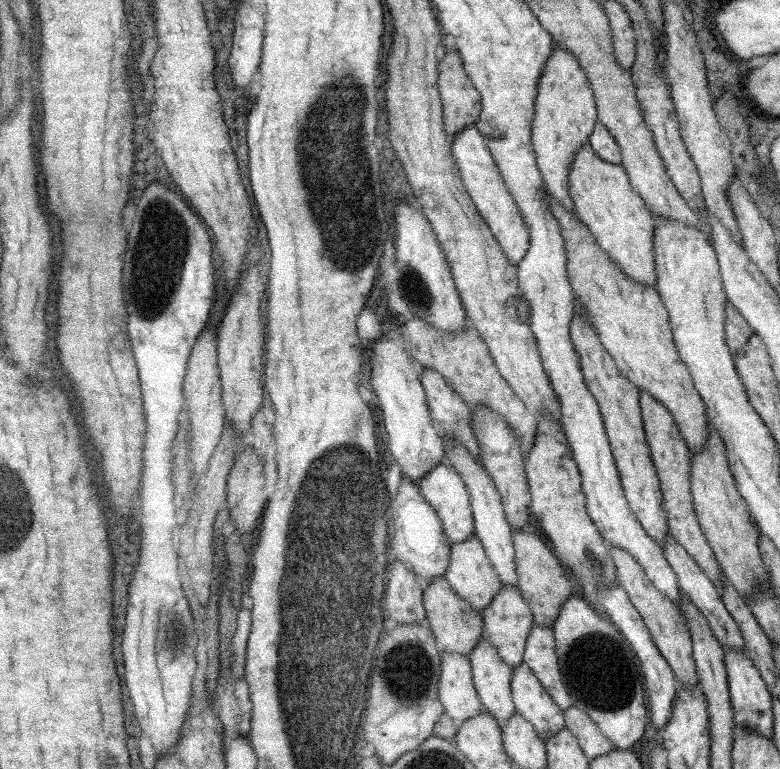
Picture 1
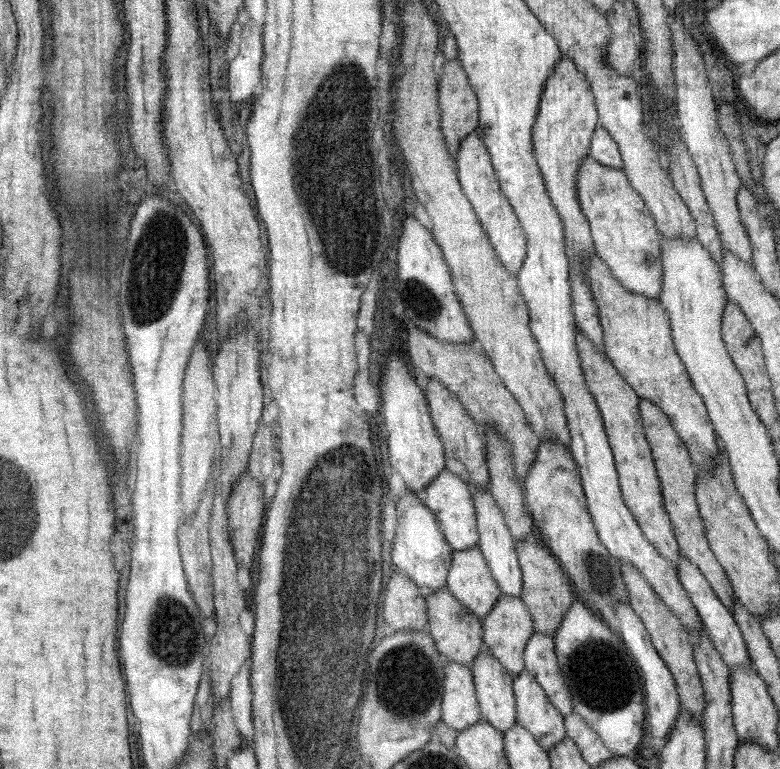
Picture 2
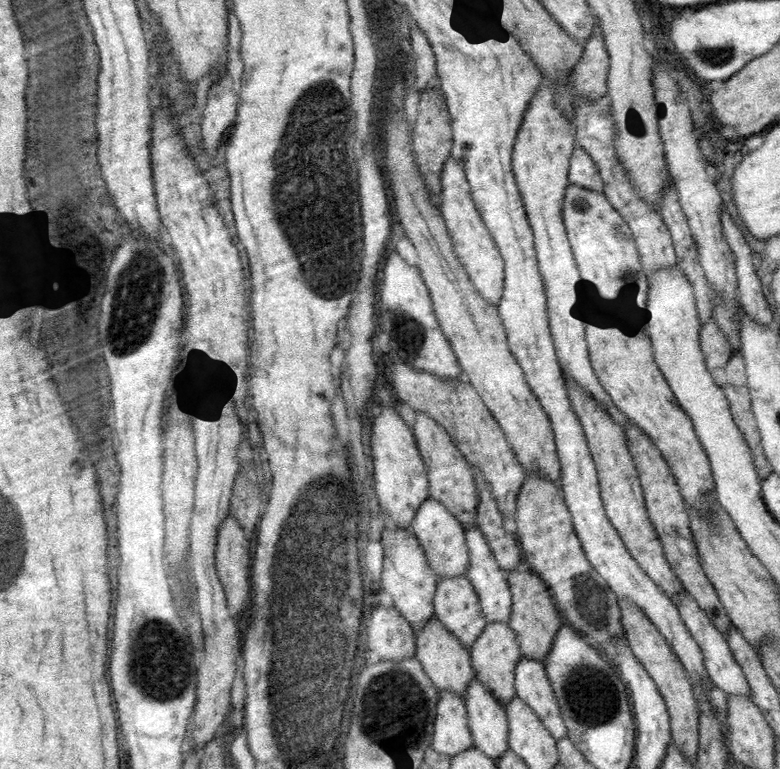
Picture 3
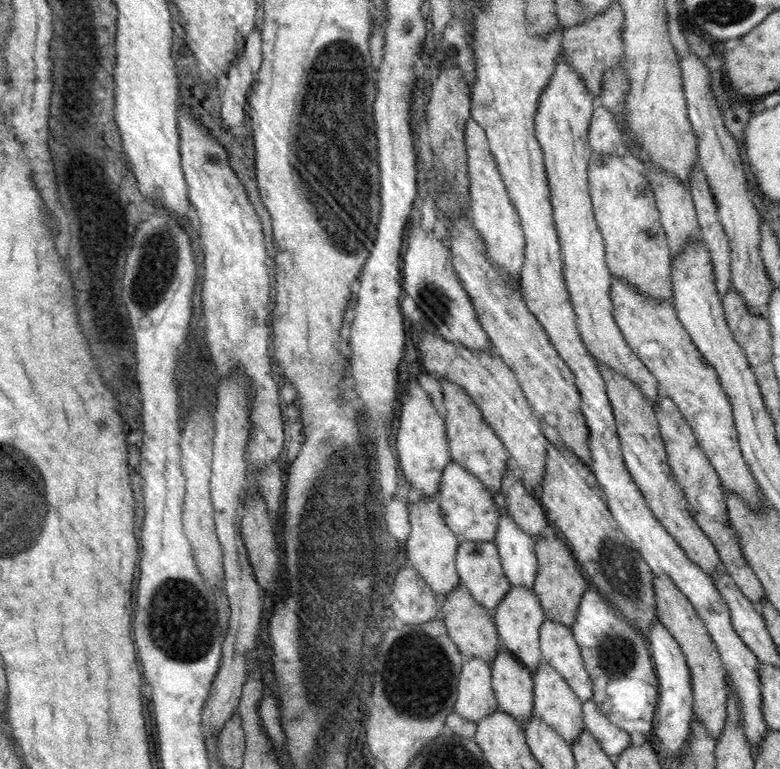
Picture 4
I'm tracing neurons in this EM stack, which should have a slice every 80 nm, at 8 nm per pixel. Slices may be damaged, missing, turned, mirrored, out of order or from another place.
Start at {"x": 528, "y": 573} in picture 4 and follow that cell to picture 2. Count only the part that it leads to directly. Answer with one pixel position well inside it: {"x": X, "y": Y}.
{"x": 495, "y": 542}

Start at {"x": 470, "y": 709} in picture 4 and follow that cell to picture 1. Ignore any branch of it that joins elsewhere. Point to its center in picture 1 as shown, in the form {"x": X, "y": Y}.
{"x": 459, "y": 699}

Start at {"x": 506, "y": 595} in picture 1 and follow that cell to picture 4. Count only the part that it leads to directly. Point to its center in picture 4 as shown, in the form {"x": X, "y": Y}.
{"x": 518, "y": 617}

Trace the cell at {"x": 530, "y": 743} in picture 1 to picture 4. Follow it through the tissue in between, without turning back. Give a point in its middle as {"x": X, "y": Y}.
{"x": 554, "y": 754}

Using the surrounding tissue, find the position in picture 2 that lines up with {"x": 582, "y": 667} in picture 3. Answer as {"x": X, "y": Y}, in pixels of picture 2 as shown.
{"x": 593, "y": 650}

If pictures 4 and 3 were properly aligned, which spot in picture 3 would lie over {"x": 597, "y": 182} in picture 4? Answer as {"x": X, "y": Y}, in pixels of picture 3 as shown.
{"x": 576, "y": 226}

